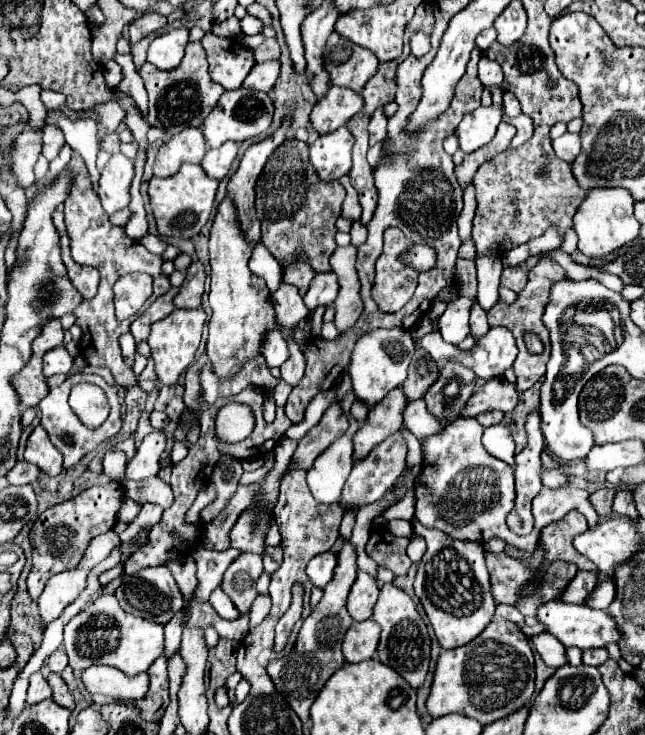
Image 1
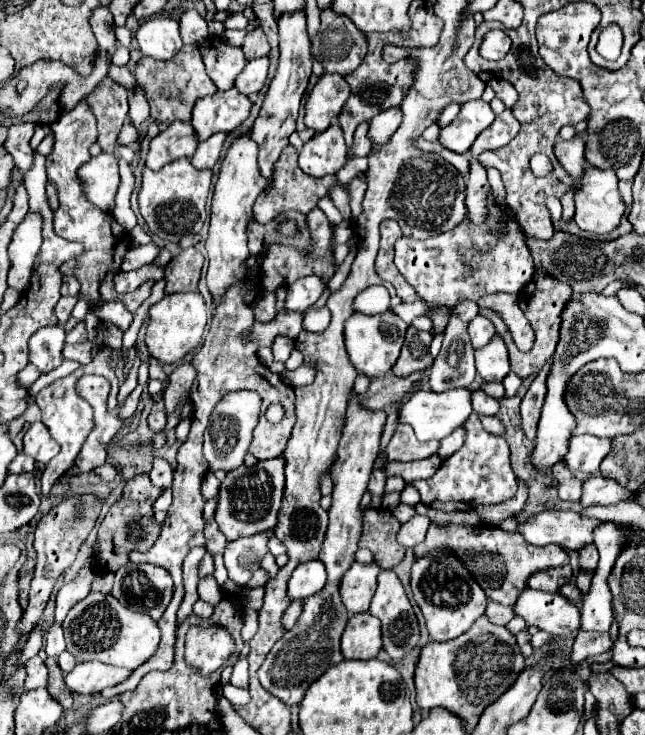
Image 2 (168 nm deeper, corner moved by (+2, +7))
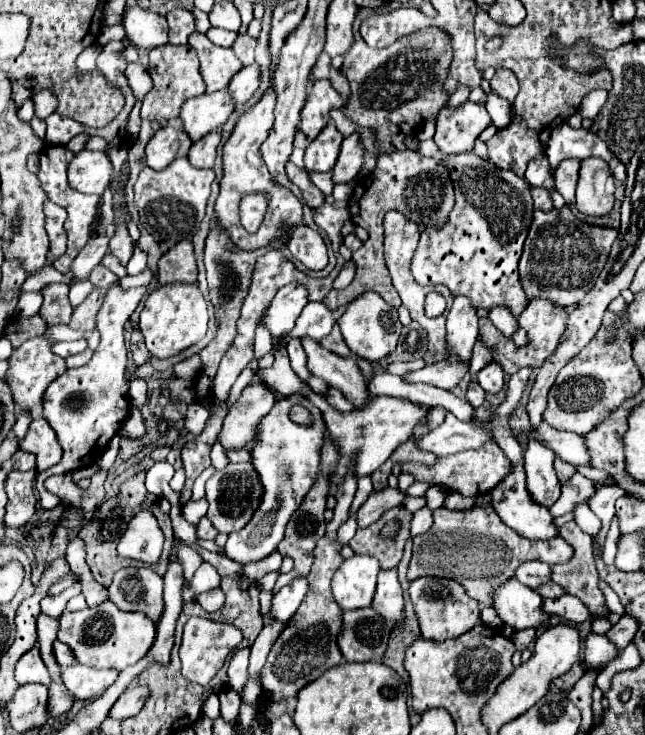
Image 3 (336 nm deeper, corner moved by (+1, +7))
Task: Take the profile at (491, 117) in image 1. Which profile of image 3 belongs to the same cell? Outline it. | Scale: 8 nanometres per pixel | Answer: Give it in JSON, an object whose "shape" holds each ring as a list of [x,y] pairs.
{"shape":[[[474,102],[448,106],[438,114],[438,130],[434,134],[434,142],[442,154],[472,152],[474,140],[488,126],[490,114],[484,106]]]}

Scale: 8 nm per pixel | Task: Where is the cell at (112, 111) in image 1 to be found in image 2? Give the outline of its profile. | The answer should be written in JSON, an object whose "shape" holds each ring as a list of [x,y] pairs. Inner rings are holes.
{"shape":[[[83,98],[71,112],[61,114],[59,120],[55,120],[51,124],[51,130],[55,134],[55,148],[53,148],[51,156],[47,158],[47,176],[49,176],[49,180],[53,180],[57,184],[57,190],[59,190],[59,208],[55,210],[55,232],[65,240],[81,242],[85,246],[83,256],[79,256],[75,260],[77,266],[63,266],[61,270],[79,280],[79,284],[81,284],[79,295],[91,304],[93,314],[105,302],[123,302],[129,312],[135,312],[143,304],[143,300],[150,296],[155,282],[147,281],[135,291],[127,294],[120,295],[113,290],[113,276],[117,272],[121,272],[121,262],[123,262],[121,256],[119,256],[119,262],[115,262],[115,248],[121,242],[121,238],[127,238],[127,234],[121,230],[121,226],[117,224],[117,220],[111,214],[101,212],[97,206],[93,206],[87,200],[81,178],[77,176],[77,170],[91,158],[89,148],[97,142],[97,136],[99,136],[97,118],[95,118],[87,98]],[[111,264],[115,264],[115,266],[109,276],[109,288],[101,288],[101,284],[105,282],[105,278],[109,274]]]}

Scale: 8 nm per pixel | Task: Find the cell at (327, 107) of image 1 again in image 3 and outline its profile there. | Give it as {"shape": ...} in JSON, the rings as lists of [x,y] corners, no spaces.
{"shape":[[[316,80],[300,112],[300,132],[304,132],[308,140],[314,140],[320,134],[320,130],[328,124],[328,112],[340,106],[342,106],[342,98],[330,86],[330,82]]]}

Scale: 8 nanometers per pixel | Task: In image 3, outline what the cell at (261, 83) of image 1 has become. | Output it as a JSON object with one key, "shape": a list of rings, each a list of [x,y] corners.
{"shape":[[[250,64],[250,66],[244,66],[238,72],[238,76],[234,76],[234,80],[230,80],[228,92],[236,104],[244,104],[252,98],[254,90],[258,88],[258,76],[260,76],[258,66]]]}

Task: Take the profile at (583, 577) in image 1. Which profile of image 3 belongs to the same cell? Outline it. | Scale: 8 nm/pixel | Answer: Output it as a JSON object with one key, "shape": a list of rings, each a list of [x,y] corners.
{"shape":[[[524,562],[518,566],[516,574],[514,574],[522,584],[526,584],[528,588],[536,588],[544,582],[550,580],[550,566],[542,564],[542,562]]]}

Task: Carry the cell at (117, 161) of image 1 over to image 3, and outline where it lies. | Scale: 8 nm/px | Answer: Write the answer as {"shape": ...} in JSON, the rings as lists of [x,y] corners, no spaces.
{"shape":[[[80,150],[74,154],[68,166],[68,182],[70,188],[82,194],[98,194],[102,196],[112,174],[112,164],[104,152]]]}

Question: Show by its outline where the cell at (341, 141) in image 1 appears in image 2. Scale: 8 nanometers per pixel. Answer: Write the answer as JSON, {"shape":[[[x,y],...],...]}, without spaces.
{"shape":[[[331,124],[321,134],[315,134],[299,154],[299,166],[303,172],[321,178],[335,174],[347,162],[347,146],[339,124]]]}

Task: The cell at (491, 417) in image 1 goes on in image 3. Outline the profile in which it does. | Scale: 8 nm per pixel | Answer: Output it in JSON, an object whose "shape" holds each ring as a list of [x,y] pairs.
{"shape":[[[472,382],[470,386],[468,386],[468,402],[474,406],[474,408],[478,408],[482,402],[484,402],[484,396],[486,396],[486,392],[480,388],[480,384],[478,382]]]}

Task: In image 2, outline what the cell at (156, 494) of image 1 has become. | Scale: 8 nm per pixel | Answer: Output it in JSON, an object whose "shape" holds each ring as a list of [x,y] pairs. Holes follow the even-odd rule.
{"shape":[[[139,474],[139,476],[133,476],[125,482],[123,486],[123,496],[121,500],[117,500],[111,510],[107,512],[107,516],[103,518],[101,526],[99,526],[99,532],[97,532],[97,544],[101,548],[101,552],[97,554],[97,560],[99,560],[99,566],[107,572],[115,572],[117,568],[121,568],[125,562],[127,562],[127,554],[131,550],[149,550],[151,544],[157,540],[159,536],[159,526],[153,522],[153,502],[161,496],[163,488],[159,486],[153,486],[151,484],[151,478],[147,474]],[[137,522],[139,528],[141,528],[141,538],[139,540],[131,540],[131,534],[129,534],[129,524]]]}

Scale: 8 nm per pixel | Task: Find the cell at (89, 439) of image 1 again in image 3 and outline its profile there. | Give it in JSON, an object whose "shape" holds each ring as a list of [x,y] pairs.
{"shape":[[[116,284],[116,286],[108,288],[106,300],[98,312],[96,328],[100,332],[100,344],[94,350],[94,356],[90,358],[88,364],[66,370],[66,374],[62,374],[58,380],[54,380],[54,384],[50,384],[50,388],[46,390],[44,418],[56,430],[58,442],[64,450],[62,460],[56,466],[40,472],[36,478],[36,488],[40,492],[40,504],[46,510],[58,506],[62,500],[44,488],[44,480],[52,474],[66,474],[66,472],[74,472],[78,468],[94,464],[130,414],[128,380],[126,380],[124,322],[132,316],[132,312],[136,310],[136,306],[144,294],[146,294],[146,286],[122,290]]]}

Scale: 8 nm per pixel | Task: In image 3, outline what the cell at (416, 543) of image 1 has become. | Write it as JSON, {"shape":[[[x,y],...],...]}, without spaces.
{"shape":[[[424,506],[424,508],[420,508],[420,510],[414,514],[414,518],[412,518],[412,526],[410,526],[412,536],[418,536],[420,532],[428,530],[430,524],[432,524],[432,512]]]}

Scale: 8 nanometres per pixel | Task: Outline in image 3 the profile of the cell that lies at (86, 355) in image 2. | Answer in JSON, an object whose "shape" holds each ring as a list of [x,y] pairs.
{"shape":[[[86,348],[86,350],[84,350],[84,352],[80,352],[80,354],[68,356],[68,358],[66,358],[66,364],[68,364],[68,368],[76,368],[76,366],[86,364],[90,358],[92,358],[92,350],[90,350],[90,348]]]}

